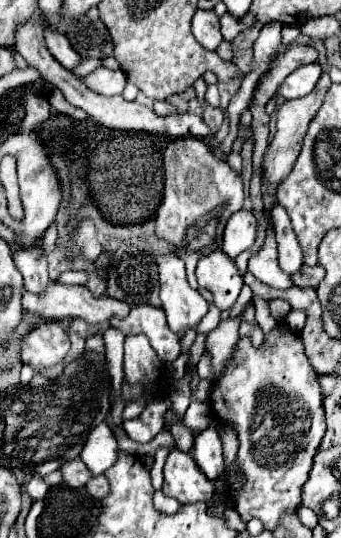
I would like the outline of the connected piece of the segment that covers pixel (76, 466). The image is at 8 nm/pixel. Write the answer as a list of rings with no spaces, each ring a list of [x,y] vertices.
[[[80,459],[70,461],[70,463],[64,463],[64,465],[60,467],[60,471],[62,471],[64,483],[70,485],[70,487],[84,487],[86,481],[92,477],[90,471],[86,469],[86,465],[84,465]]]

